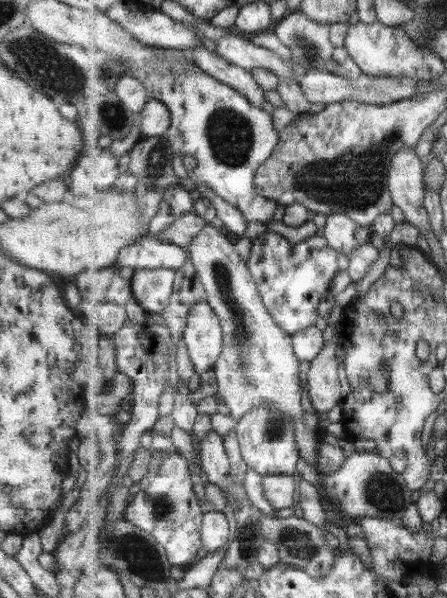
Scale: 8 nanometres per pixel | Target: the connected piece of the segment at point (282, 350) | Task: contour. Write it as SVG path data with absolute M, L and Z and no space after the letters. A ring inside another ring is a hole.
M211 223L196 236L189 251L191 262L200 270L209 291L208 301L217 309L224 324L227 347L215 369L219 375L219 394L230 408L230 415L242 418L265 403L277 405L286 415L296 418L303 457L317 467L323 432L321 429L313 431L305 424L302 358L297 355L294 336L279 324L264 301L249 260L243 258L236 243L221 232L221 228Z

